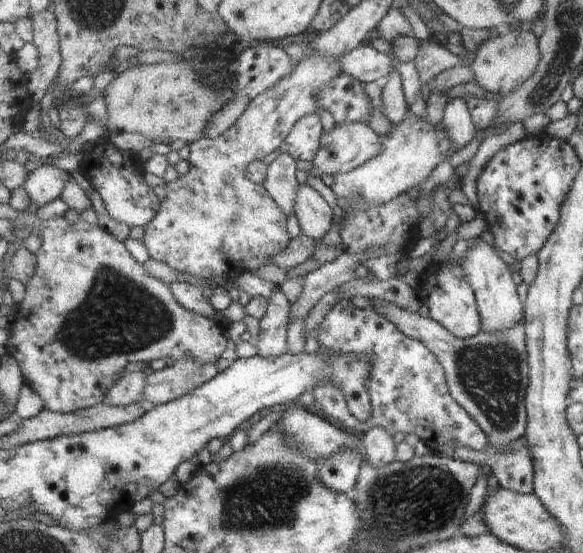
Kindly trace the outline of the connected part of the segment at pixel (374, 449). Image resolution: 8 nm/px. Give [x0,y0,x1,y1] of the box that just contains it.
[360,426,397,466]

